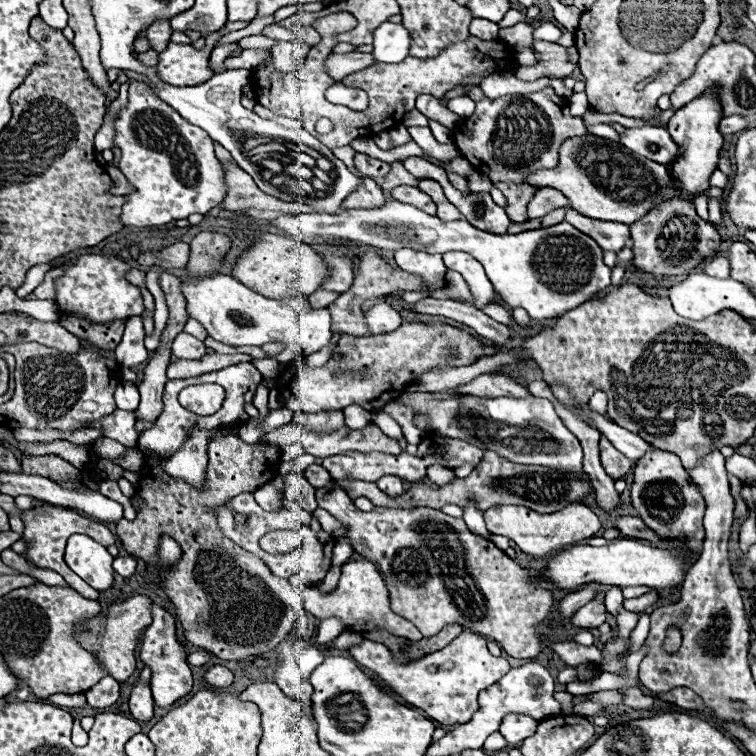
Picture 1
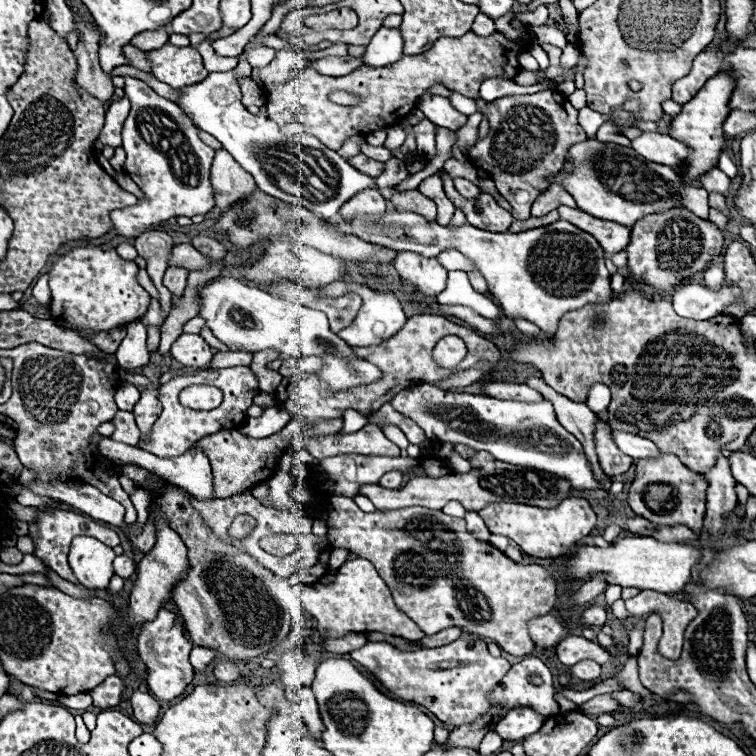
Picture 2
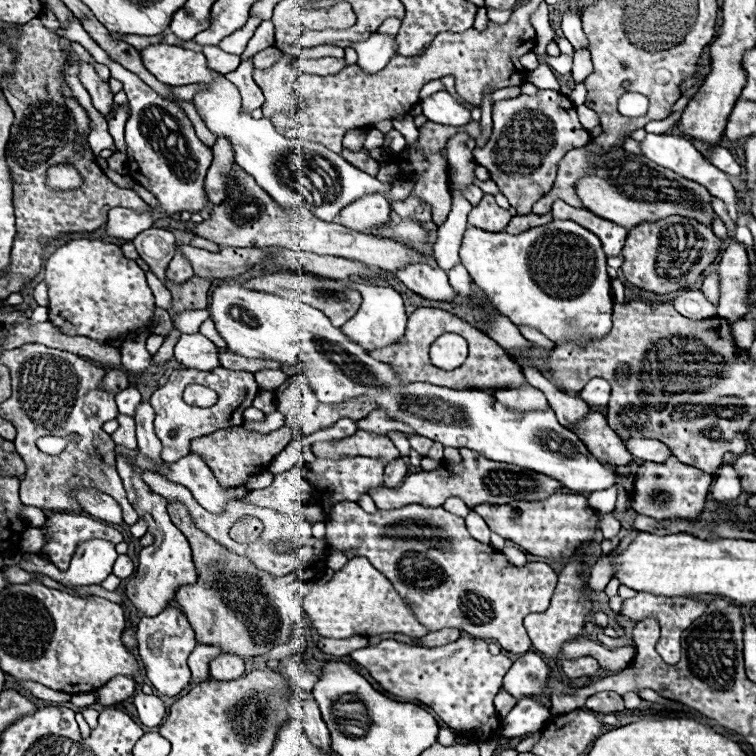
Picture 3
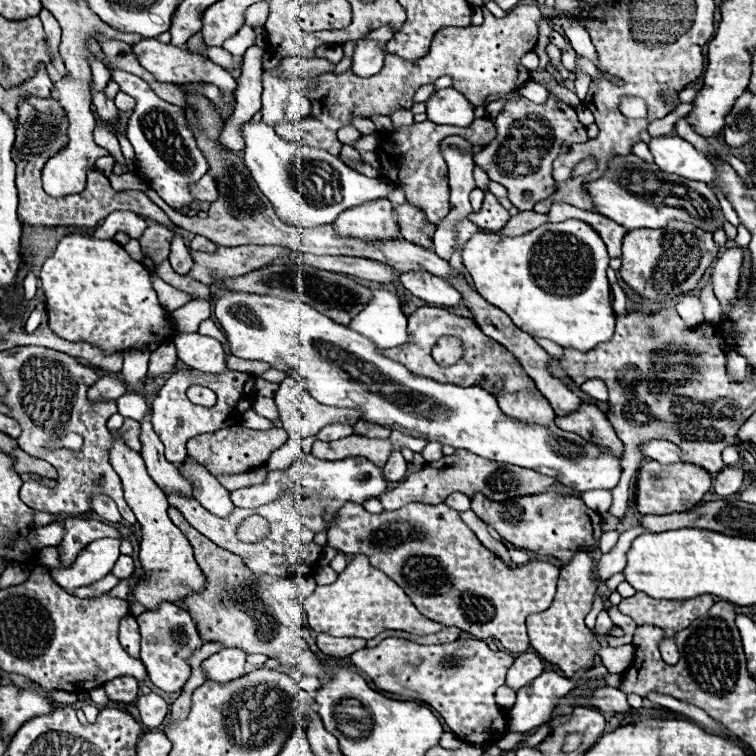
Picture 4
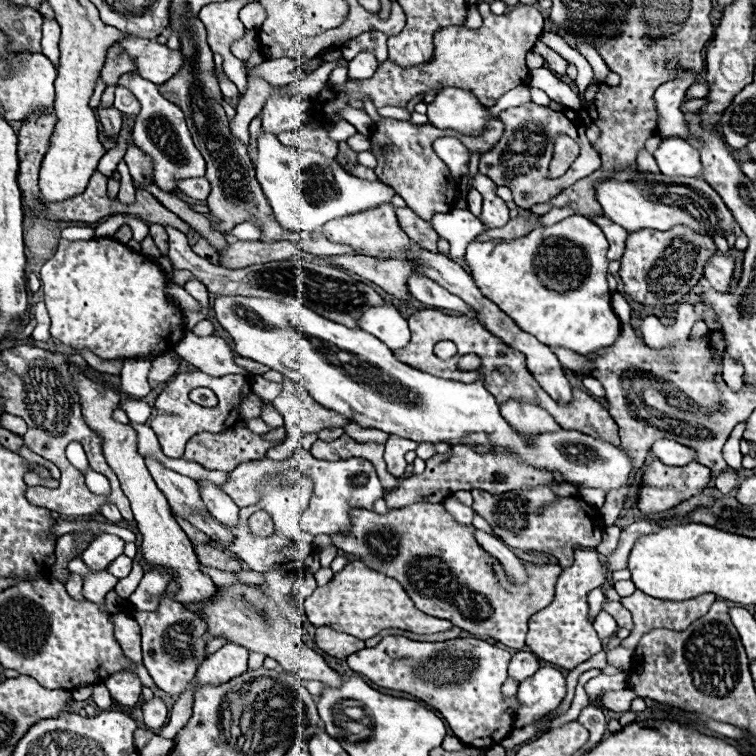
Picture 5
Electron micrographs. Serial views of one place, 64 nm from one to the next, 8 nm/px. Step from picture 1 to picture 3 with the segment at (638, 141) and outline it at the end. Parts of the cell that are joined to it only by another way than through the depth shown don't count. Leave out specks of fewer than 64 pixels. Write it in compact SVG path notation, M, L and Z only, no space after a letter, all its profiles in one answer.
M646 134L646 138L640 140L640 148L642 148L642 154L644 154L648 160L652 160L652 162L664 166L664 168L670 168L670 170L674 170L676 174L680 174L680 176L684 176L684 178L688 178L688 180L694 180L694 182L702 184L704 188L708 188L708 192L710 192L712 196L722 198L724 204L726 204L726 208L728 208L728 214L732 216L732 220L738 220L736 194L734 194L734 188L732 188L732 182L730 182L728 174L724 174L724 172L718 170L716 166L708 164L708 162L704 160L704 156L702 156L688 140L684 140L684 138L680 138L680 136L672 136L672 134Z

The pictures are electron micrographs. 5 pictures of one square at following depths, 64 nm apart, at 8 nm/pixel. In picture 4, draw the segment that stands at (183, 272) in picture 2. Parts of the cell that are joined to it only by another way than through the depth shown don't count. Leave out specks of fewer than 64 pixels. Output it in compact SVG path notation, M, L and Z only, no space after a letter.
M174 236L172 250L170 250L170 264L176 274L186 276L192 270L192 256L188 254L188 248L184 246L184 240L180 236Z

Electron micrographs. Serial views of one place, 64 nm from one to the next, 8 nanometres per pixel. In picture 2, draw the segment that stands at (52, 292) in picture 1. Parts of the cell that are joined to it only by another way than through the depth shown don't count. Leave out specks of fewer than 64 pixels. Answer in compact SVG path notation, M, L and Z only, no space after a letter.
M42 274L35 283L32 295L37 299L39 303L48 303L51 299L50 286L48 286L48 274Z

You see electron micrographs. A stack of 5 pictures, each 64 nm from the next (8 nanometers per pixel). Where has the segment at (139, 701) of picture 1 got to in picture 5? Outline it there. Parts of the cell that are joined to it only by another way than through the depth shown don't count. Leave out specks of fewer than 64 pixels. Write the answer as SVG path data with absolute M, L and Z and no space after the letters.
M154 696L152 700L142 700L140 708L142 708L142 714L144 714L144 724L148 728L156 730L156 728L162 728L164 726L168 708L166 708L166 704L160 698Z

